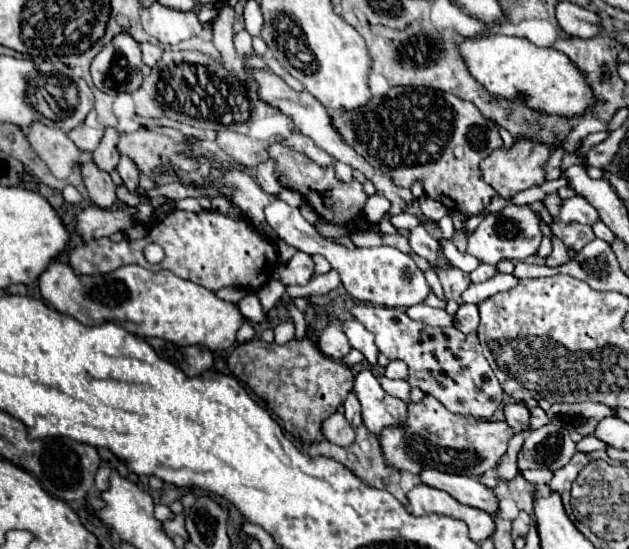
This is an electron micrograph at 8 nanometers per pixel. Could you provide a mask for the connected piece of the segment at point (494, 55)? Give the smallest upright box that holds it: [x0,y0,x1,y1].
[459,35,591,117]

